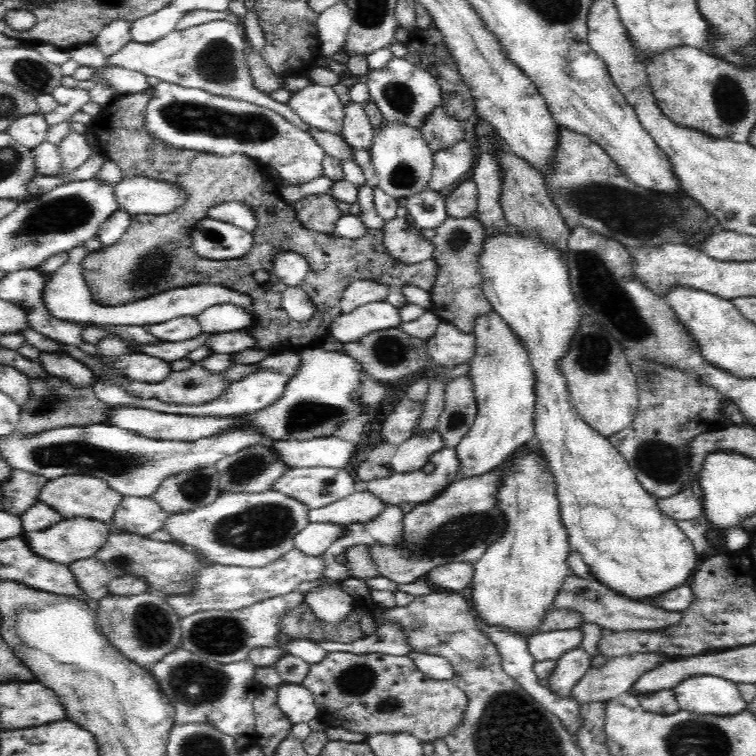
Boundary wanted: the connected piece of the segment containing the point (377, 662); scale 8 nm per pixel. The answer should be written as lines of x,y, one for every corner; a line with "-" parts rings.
328,652
318,664
310,664
310,672
302,681
302,686
314,695
314,703
320,709
319,719
328,727
340,726
352,732
372,735
378,732
407,732
421,743
433,742
436,738
448,737
448,734
462,724
462,712
466,710
468,698
455,678
436,680
418,670
412,658
392,656
374,652
370,654
352,654
351,652

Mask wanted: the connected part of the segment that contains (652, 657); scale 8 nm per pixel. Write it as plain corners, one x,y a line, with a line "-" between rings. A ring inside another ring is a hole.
637,652
631,655
622,655
612,657
605,665
594,669
590,667
586,674
578,680
578,684
572,690
572,698
579,703
608,701
616,698
633,688
635,682
649,670
660,666
664,661
672,660
673,658
666,653
641,653

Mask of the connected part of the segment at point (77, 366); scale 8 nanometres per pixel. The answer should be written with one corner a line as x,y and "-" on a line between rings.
41,352
39,361
48,374
58,376
64,381
80,386
94,382
95,374
83,362
67,353

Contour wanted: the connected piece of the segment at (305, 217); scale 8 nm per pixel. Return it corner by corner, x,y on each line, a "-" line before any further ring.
310,194
292,205
298,220
312,231
334,235
336,222
342,218
336,199
330,194

